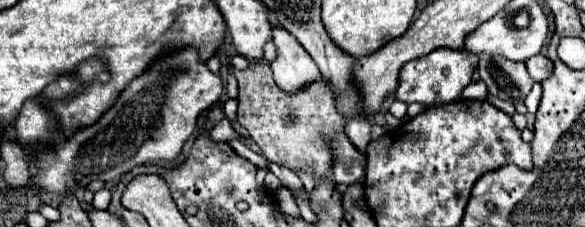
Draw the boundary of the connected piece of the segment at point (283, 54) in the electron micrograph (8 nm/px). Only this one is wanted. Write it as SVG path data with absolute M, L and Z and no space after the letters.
M275 24L273 42L277 48L277 58L271 62L271 70L281 90L295 92L321 76L317 64L309 58L309 52L301 48L301 44L287 30L281 30L281 26Z

